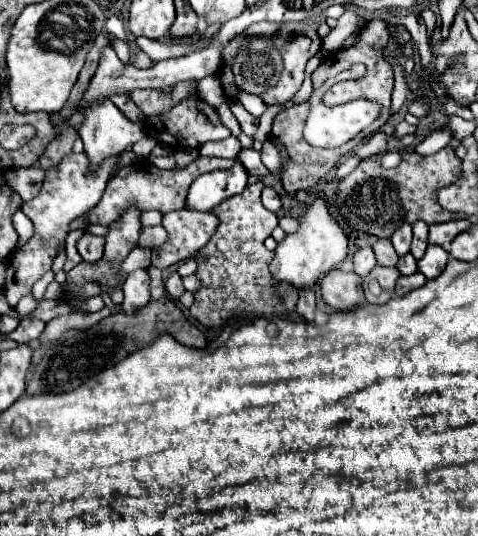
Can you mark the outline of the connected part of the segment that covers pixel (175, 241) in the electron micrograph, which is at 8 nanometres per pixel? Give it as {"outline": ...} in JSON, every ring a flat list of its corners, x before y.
{"outline":[[181,209,165,213,163,227,169,233,169,239,161,247,153,249,151,265,157,269,171,267,195,255,215,233,217,219,211,213]]}

